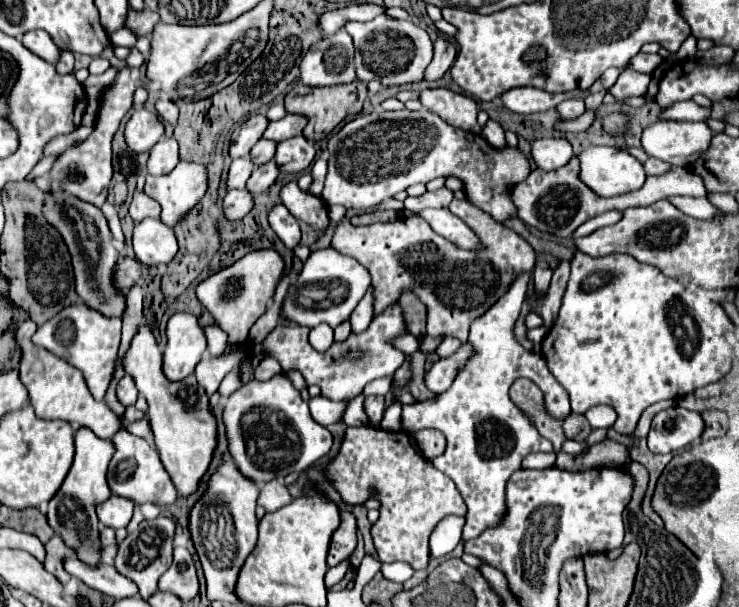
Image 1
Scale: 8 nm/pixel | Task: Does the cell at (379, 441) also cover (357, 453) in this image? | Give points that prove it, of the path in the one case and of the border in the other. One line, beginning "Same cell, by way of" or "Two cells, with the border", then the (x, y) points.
Same cell, by way of (368, 448)

